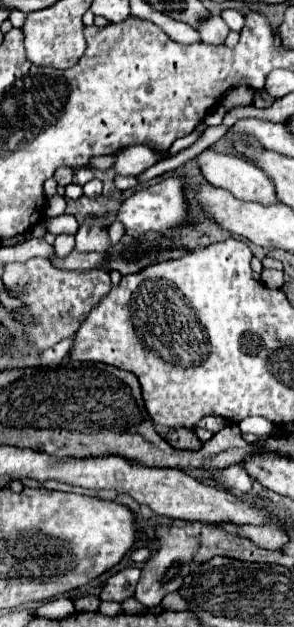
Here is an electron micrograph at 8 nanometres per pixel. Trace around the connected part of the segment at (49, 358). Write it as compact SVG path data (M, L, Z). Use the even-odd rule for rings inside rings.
M64 339L64 341L56 343L54 347L50 347L50 349L46 349L46 351L40 353L40 363L42 363L42 365L60 363L60 361L66 357L66 353L68 353L70 347L72 347L72 341L70 341L70 339Z

